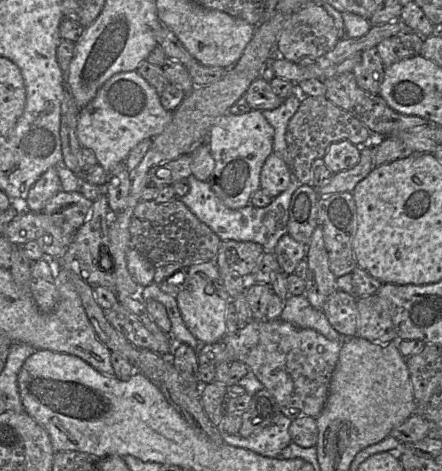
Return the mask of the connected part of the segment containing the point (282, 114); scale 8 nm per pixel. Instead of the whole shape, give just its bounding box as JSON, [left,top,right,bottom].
[262,93,305,168]

